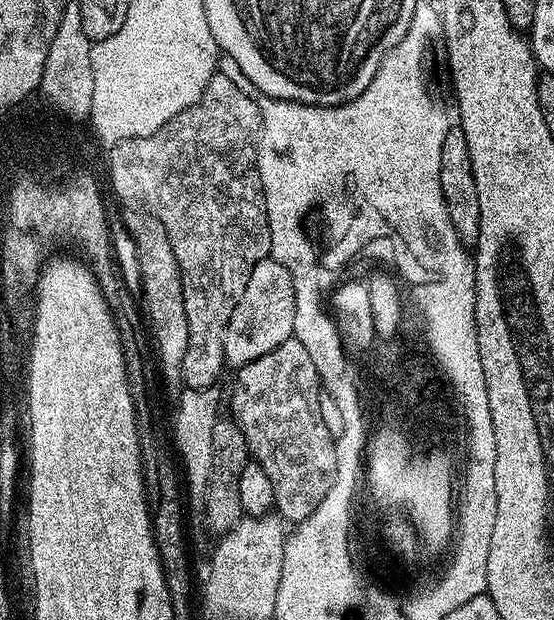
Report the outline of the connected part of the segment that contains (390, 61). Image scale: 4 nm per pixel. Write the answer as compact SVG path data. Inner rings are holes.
M412 28L405 32L405 36L397 43L393 49L387 51L386 56L381 60L381 64L377 68L377 72L373 76L373 80L365 92L361 92L361 96L357 96L352 102L343 102L339 106L310 106L309 104L301 104L300 102L286 102L280 98L268 98L266 96L258 99L261 111L261 129L257 139L257 149L255 151L255 163L259 169L259 179L263 185L263 199L267 205L267 219L269 220L269 236L271 237L271 253L270 257L279 262L289 273L293 280L293 288L295 289L295 332L294 337L301 344L305 344L305 349L309 351L309 357L313 359L313 364L317 364L317 372L319 373L319 381L322 389L331 393L331 398L335 401L335 406L339 409L339 418L343 421L343 431L338 431L335 451L337 452L337 460L355 461L356 454L359 449L359 441L361 441L361 423L359 423L359 406L355 403L354 392L358 390L352 381L351 367L347 367L343 362L343 355L339 350L339 339L331 327L331 322L324 317L323 311L320 310L320 303L316 300L319 286L327 282L331 282L331 272L339 266L339 262L344 262L343 240L345 240L345 232L355 232L357 224L361 222L361 214L363 214L363 206L371 204L375 210L379 210L379 216L383 214L384 218L391 221L391 226L395 226L399 230L399 239L407 241L410 249L418 258L419 262L423 262L423 271L427 273L425 280L407 280L407 288L403 290L403 298L405 300L415 300L421 302L423 307L427 309L427 318L430 321L431 333L431 350L445 359L445 365L449 367L449 373L457 379L457 384L461 387L461 393L465 396L463 401L469 408L467 413L473 420L475 425L475 456L471 458L471 471L465 482L461 484L458 492L460 500L457 503L457 521L459 523L460 543L458 545L457 557L463 561L463 570L467 570L467 579L465 584L470 586L482 587L485 582L484 575L487 573L487 565L489 564L489 540L493 540L493 523L497 520L497 492L495 491L495 481L493 480L493 464L495 463L495 437L493 436L493 420L489 416L489 398L485 392L485 374L481 372L481 356L477 348L477 328L475 327L475 263L468 249L464 247L453 228L453 222L449 220L449 212L443 203L441 196L441 180L439 173L441 172L441 143L445 141L445 132L449 125L449 119L435 107L430 96L427 95L427 88L423 84L423 48L427 44L427 34L418 28Z

